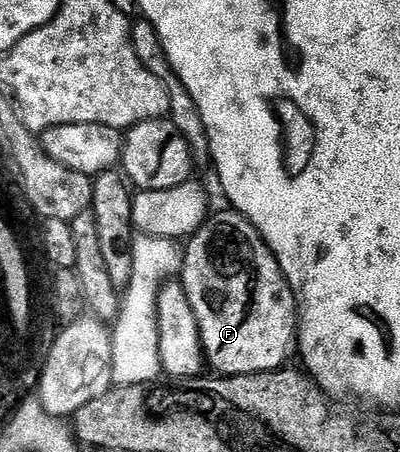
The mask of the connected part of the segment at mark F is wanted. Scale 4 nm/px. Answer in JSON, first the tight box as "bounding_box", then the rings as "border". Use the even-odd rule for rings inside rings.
{"bounding_box":[181,209,297,376],"border":[[[226,209],[227,211],[219,211],[210,216],[207,222],[190,236],[191,243],[181,255],[181,282],[185,293],[189,297],[189,305],[193,305],[193,313],[197,317],[197,325],[201,333],[201,345],[203,346],[203,354],[206,362],[209,364],[212,372],[218,373],[220,376],[228,375],[252,375],[258,371],[278,371],[284,366],[283,363],[287,359],[287,354],[292,354],[293,344],[297,339],[297,304],[295,302],[295,294],[291,291],[291,287],[287,284],[287,279],[281,273],[281,265],[275,260],[275,254],[267,248],[267,243],[259,236],[259,230],[252,225],[251,220],[245,215],[239,214],[234,209]]]}

